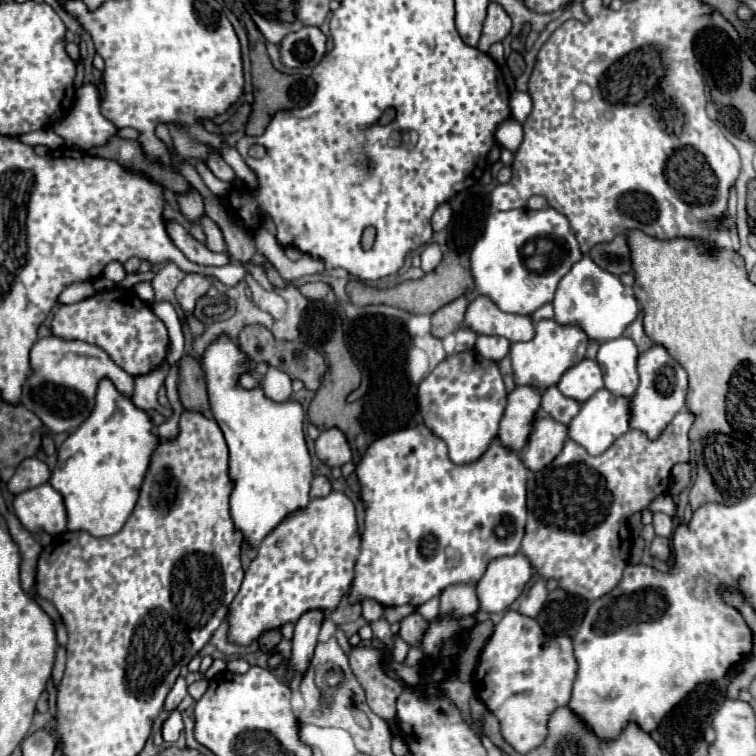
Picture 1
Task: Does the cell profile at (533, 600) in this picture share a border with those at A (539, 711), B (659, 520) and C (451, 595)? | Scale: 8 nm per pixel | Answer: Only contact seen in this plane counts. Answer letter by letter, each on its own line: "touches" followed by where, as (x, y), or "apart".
A: touches (524, 614)
B: apart
C: apart

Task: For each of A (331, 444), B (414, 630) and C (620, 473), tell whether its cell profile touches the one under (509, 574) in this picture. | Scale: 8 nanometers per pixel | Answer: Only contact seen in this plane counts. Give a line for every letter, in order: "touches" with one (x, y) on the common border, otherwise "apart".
A: apart
B: apart
C: touches (528, 560)

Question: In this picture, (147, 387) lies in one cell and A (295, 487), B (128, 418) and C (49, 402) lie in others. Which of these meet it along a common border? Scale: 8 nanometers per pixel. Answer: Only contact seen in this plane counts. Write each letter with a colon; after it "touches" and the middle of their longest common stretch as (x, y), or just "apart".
A: apart
B: touches (138, 406)
C: touches (133, 389)

